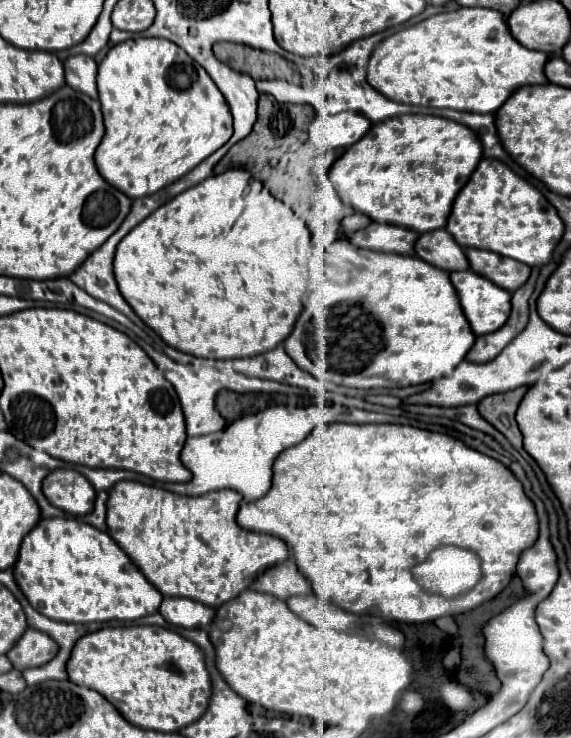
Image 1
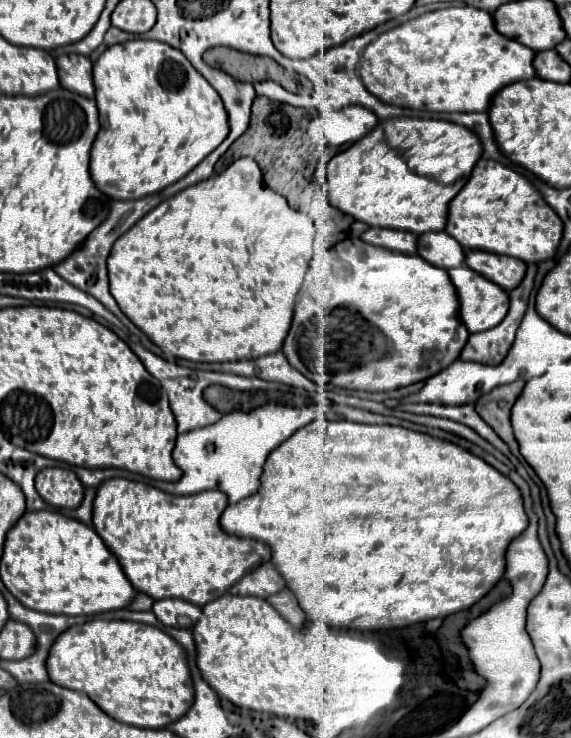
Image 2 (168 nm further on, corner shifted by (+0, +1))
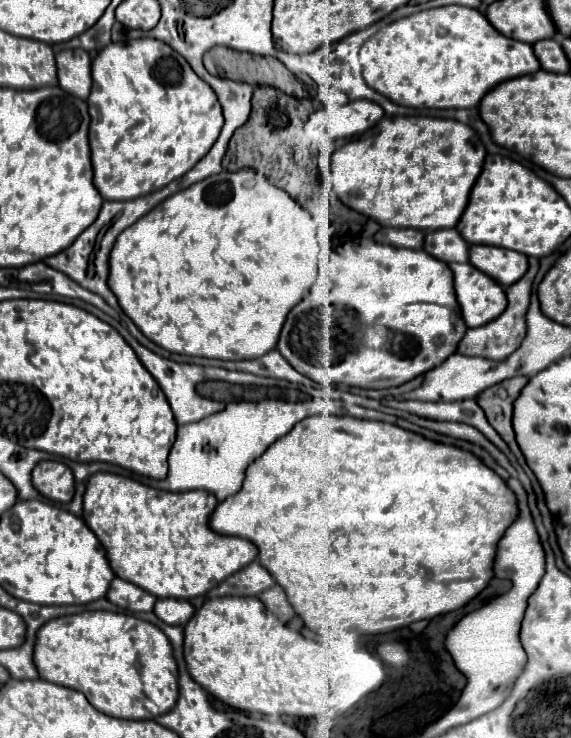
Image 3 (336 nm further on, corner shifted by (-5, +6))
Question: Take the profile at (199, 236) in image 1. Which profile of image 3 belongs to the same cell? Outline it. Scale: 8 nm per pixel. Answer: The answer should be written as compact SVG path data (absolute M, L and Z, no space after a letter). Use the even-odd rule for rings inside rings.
M242 168L238 172L220 172L214 176L208 176L186 190L180 190L166 198L162 204L158 204L154 210L150 210L144 218L140 218L136 224L126 228L118 238L110 252L110 278L108 286L116 294L120 306L124 312L134 320L134 324L142 330L142 334L152 340L154 344L162 346L164 350L186 354L186 356L202 356L202 358L218 358L218 360L246 360L262 356L264 352L270 352L276 342L278 334L282 330L282 324L288 316L288 312L306 296L310 286L314 284L318 274L318 240L316 240L316 220L298 206L288 192L272 186L266 176L254 168Z

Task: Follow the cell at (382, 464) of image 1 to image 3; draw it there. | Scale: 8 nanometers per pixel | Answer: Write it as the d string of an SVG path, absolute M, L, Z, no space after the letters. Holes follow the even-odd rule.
M320 414L304 418L300 424L296 424L296 428L292 428L292 432L288 432L288 436L276 440L276 444L272 444L264 456L252 462L252 466L246 470L244 488L220 502L212 518L212 528L216 532L248 538L258 546L260 564L272 572L276 582L286 590L290 604L310 630L336 626L342 630L356 630L360 634L384 634L410 626L416 620L430 620L440 614L458 610L488 586L490 578L494 576L496 544L508 530L508 524L516 522L516 494L494 470L490 470L478 456L464 448L440 444L386 422Z

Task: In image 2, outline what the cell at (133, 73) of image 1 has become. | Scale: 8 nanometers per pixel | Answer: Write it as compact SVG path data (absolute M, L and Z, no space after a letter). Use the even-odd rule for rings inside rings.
M133 39L109 47L93 65L99 133L91 149L91 179L109 199L141 199L185 177L229 133L221 97L167 43Z

